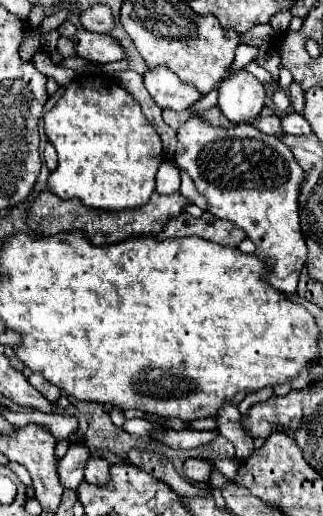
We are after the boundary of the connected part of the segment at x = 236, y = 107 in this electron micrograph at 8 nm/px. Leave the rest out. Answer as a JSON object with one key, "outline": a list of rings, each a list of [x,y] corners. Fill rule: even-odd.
{"outline":[[[229,70],[219,84],[219,108],[235,124],[253,122],[265,106],[263,84],[247,70]]]}

